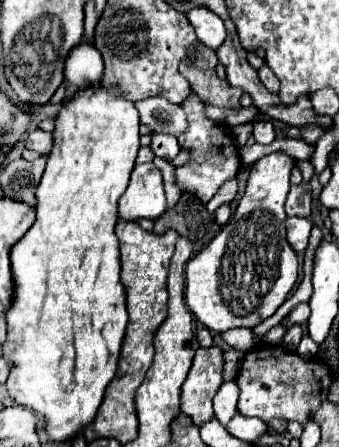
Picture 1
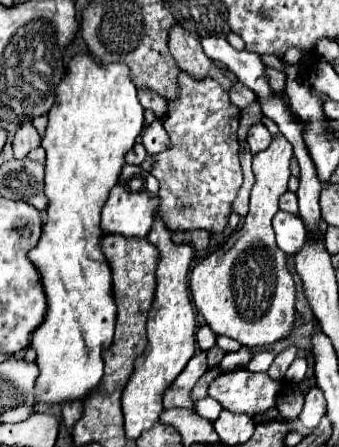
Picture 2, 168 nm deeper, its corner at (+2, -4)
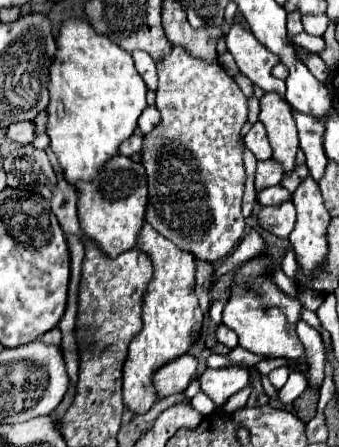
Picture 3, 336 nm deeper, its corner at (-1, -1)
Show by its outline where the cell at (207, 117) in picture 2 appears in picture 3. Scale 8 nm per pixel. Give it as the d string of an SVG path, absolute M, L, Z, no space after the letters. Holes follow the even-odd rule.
M173 46L173 52L157 64L157 70L157 108L161 112L161 124L145 136L141 150L141 164L145 166L149 178L149 204L145 220L181 250L213 262L227 256L245 232L241 198L247 174L243 166L239 134L247 122L247 96L219 64L207 64L191 58L181 46Z

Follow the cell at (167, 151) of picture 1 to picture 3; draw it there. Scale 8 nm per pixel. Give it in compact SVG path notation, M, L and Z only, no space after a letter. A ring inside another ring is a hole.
M147 106L139 116L139 128L143 134L149 134L155 126L159 126L159 122L161 122L161 114L155 106Z

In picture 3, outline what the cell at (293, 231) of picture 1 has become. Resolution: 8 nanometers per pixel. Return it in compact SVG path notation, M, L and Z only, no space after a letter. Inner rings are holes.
M285 202L283 206L263 208L259 212L259 226L279 238L287 238L295 226L295 206L291 202Z

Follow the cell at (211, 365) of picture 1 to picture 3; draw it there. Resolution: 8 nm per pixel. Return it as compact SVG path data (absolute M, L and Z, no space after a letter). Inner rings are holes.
M187 354L183 358L177 358L171 362L171 366L163 366L159 374L155 374L155 390L159 398L171 396L171 394L181 394L197 374L197 358Z

